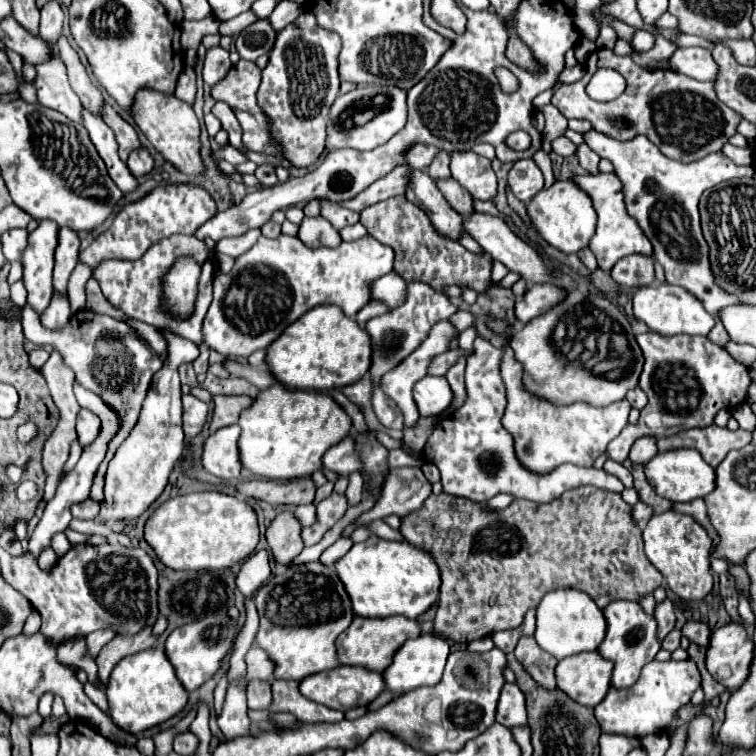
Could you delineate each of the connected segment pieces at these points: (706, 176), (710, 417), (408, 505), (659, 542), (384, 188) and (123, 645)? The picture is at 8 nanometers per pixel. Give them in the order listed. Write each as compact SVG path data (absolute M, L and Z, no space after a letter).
M590 130L590 132L586 132L584 134L584 142L600 156L600 158L606 158L606 160L610 160L612 162L612 166L614 166L614 174L622 180L622 184L624 184L624 196L626 196L626 208L628 208L628 212L630 212L630 216L634 216L636 218L636 222L640 224L640 228L644 230L644 234L648 236L648 240L652 242L652 246L654 246L654 260L658 260L660 264L662 264L662 268L664 268L664 272L666 272L666 282L668 284L676 284L676 286L682 286L682 288L686 288L688 292L692 292L696 298L700 298L702 300L702 304L706 306L706 310L716 318L716 320L720 320L718 318L718 312L722 310L722 308L726 308L726 306L734 306L734 304L738 304L738 298L734 298L734 294L726 294L716 282L714 282L714 274L712 274L712 270L710 270L710 252L708 252L708 244L706 244L706 240L704 240L704 236L702 236L702 232L700 232L700 214L698 214L698 198L702 196L702 192L706 190L706 188L712 188L712 186L718 186L720 182L726 182L726 180L732 180L732 178L740 178L740 176L754 176L754 170L750 168L750 166L738 166L738 164L734 164L730 158L726 158L722 152L714 152L714 154L708 154L706 158L700 158L698 162L688 162L688 164L684 164L684 162L678 162L678 160L670 160L670 158L666 158L646 136L636 136L634 140L630 140L630 142L616 142L616 140L612 140L612 138L608 138L608 136L604 136L604 134L600 134L600 132L596 132L596 130Z
M646 332L636 336L644 354L644 370L640 374L640 388L648 396L648 404L640 410L638 424L628 424L608 446L608 456L614 462L624 462L628 452L640 436L670 436L678 430L696 426L710 426L722 408L740 406L746 400L750 386L748 368L736 362L722 346L712 344L706 336L662 336Z
M394 468L390 470L384 488L382 498L376 502L376 506L368 512L364 512L356 522L372 522L390 514L406 516L414 510L418 510L424 500L432 494L432 486L422 474L420 468Z
M668 510L652 516L644 528L644 552L648 560L660 570L668 588L686 602L702 600L712 590L710 550L712 538L692 516Z
M402 164L402 166L396 166L390 174L386 174L384 178L376 180L372 186L368 186L364 192L360 192L356 198L352 200L346 200L346 202L340 202L340 206L344 208L350 208L354 212L362 212L366 206L372 206L380 200L388 200L392 196L400 196L404 194L406 190L406 184L408 184L408 170L410 166L408 164Z
M152 628L142 630L142 632L134 634L134 636L116 636L116 638L112 638L112 640L102 648L102 652L100 652L98 658L96 658L100 680L106 684L108 678L110 678L110 674L112 674L112 670L114 670L114 666L116 666L122 658L126 658L126 656L130 656L130 654L138 654L138 652L142 652L142 650L148 650L148 648L154 644L154 640L156 640L156 638L154 638L154 634L152 634Z

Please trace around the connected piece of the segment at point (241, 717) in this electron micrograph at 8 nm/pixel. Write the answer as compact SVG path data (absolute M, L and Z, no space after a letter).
M236 680L228 684L226 702L222 714L218 718L218 726L226 740L238 736L250 736L250 720L246 716L246 684L244 680Z

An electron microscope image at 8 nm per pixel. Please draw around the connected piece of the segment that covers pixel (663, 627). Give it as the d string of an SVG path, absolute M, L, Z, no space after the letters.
M668 598L664 602L656 604L654 618L658 620L658 638L662 640L674 628L674 622L676 622L676 616L674 616L674 610L672 610L672 602Z

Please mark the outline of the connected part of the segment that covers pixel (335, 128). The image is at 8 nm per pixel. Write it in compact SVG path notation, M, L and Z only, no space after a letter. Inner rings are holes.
M382 86L356 88L356 90L352 90L352 92L344 94L344 96L338 96L336 102L332 104L330 114L328 114L328 122L326 122L326 144L324 144L324 150L326 150L326 152L330 152L330 150L340 150L340 148L372 150L372 148L380 146L380 144L388 142L400 128L404 128L404 124L406 124L406 92L404 92L404 90L398 90L398 88L394 88L394 86L388 86L388 88L382 88ZM376 94L384 94L384 96L390 98L390 106L388 106L384 112L376 114L368 124L356 126L356 128L350 128L350 130L346 130L346 128L342 128L342 126L336 124L338 116L340 116L354 100L360 100L360 98L364 98L364 96L376 96Z

